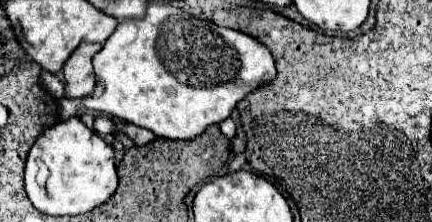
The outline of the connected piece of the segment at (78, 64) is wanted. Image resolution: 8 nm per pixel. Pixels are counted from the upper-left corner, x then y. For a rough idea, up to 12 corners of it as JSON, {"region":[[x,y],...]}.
{"region":[[81,43],[63,67],[65,99],[93,93],[93,55],[101,45]]}

